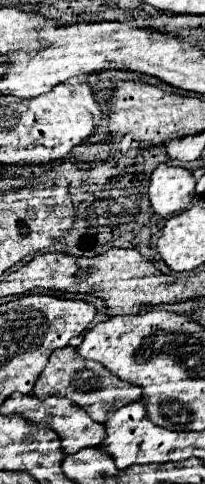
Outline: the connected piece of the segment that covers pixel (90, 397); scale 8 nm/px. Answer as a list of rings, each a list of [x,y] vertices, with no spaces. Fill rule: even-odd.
[[[67,346],[67,348],[55,350],[49,356],[45,370],[41,372],[41,376],[35,382],[33,396],[39,400],[43,400],[47,396],[69,398],[71,402],[75,402],[79,406],[89,406],[89,404],[97,404],[97,402],[111,402],[111,406],[121,406],[121,404],[139,400],[141,390],[135,388],[135,384],[129,384],[129,382],[119,380],[117,376],[111,376],[111,372],[105,372],[105,368],[101,364],[95,364],[91,360],[81,360],[75,354],[75,348]]]

